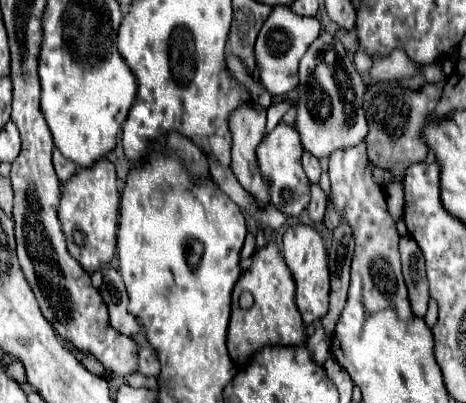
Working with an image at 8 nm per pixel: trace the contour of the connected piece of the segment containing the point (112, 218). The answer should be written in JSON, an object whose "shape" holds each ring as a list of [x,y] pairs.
{"shape":[[[101,158],[89,168],[81,168],[73,178],[63,184],[63,196],[59,206],[59,222],[67,238],[69,254],[87,270],[103,270],[115,256],[119,218],[119,186],[111,160]]]}

